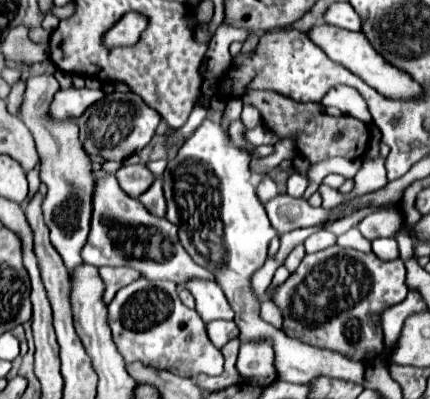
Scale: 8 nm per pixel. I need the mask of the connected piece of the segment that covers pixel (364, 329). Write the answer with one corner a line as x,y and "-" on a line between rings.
330,246
312,254
312,260
302,260
298,270
290,274
286,282
282,282
272,292
272,302
282,310
282,332
290,338
298,338
304,344
328,348
352,360
372,360
384,352
384,336
380,330
380,314
390,304
398,304
406,298
406,268
400,258
384,262
374,252
360,252
352,248

